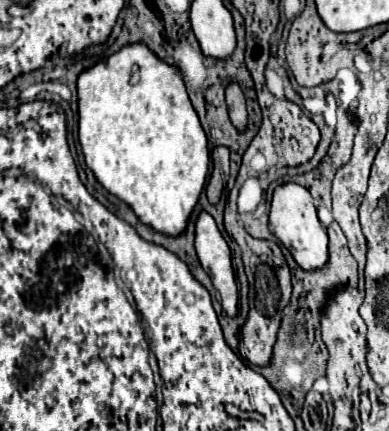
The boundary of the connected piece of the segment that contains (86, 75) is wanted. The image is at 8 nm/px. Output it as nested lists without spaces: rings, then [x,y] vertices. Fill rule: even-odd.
[[[126,45],[106,61],[96,63],[78,77],[78,137],[88,169],[106,191],[132,207],[140,223],[166,237],[178,237],[186,231],[188,219],[206,185],[210,151],[208,137],[188,99],[184,81],[176,67],[160,61],[146,45]],[[132,65],[140,69],[140,81],[130,83]]]

